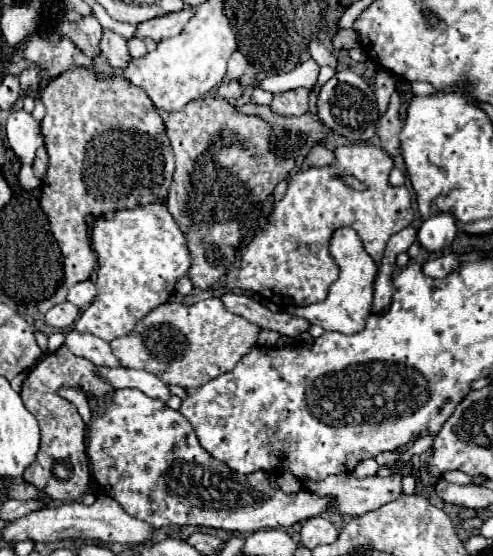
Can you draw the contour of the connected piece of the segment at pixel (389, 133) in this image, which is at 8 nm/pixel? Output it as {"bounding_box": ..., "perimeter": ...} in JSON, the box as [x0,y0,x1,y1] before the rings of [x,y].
{"bounding_box":[378,92,402,156],"perimeter":[[[394,92],[392,98],[390,98],[390,104],[388,104],[388,110],[380,118],[380,124],[378,124],[378,138],[382,142],[382,148],[390,156],[398,156],[400,154],[398,134],[402,130],[402,120],[400,120],[398,110],[400,110],[400,96],[398,96],[398,92]]]}

